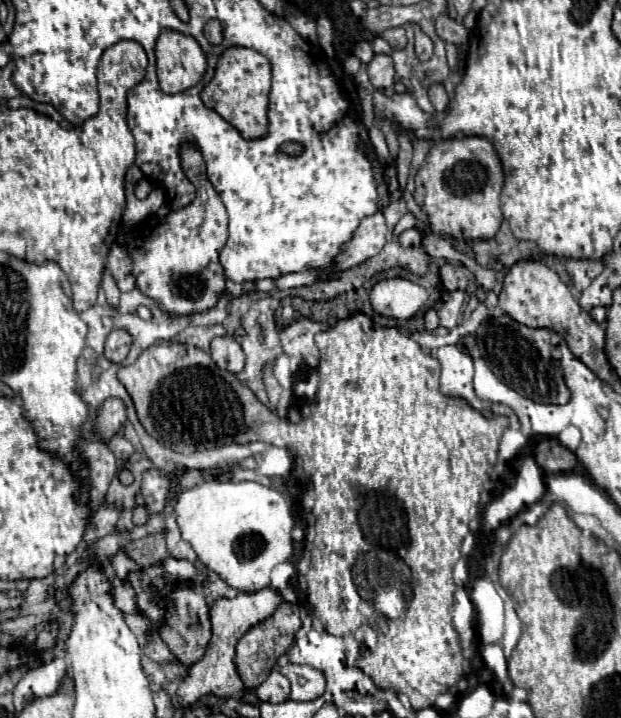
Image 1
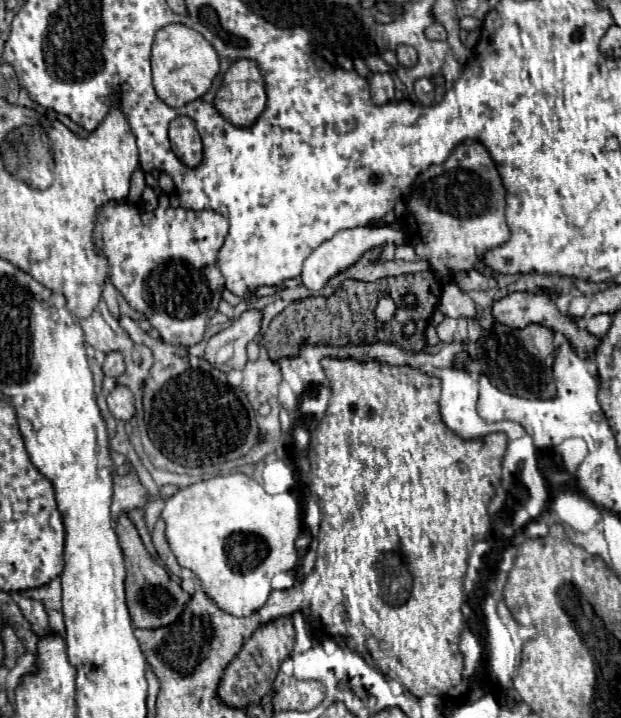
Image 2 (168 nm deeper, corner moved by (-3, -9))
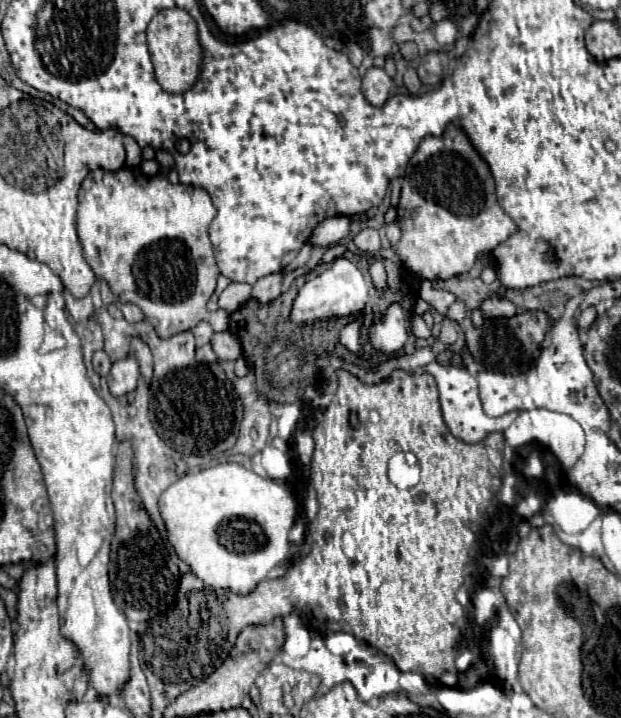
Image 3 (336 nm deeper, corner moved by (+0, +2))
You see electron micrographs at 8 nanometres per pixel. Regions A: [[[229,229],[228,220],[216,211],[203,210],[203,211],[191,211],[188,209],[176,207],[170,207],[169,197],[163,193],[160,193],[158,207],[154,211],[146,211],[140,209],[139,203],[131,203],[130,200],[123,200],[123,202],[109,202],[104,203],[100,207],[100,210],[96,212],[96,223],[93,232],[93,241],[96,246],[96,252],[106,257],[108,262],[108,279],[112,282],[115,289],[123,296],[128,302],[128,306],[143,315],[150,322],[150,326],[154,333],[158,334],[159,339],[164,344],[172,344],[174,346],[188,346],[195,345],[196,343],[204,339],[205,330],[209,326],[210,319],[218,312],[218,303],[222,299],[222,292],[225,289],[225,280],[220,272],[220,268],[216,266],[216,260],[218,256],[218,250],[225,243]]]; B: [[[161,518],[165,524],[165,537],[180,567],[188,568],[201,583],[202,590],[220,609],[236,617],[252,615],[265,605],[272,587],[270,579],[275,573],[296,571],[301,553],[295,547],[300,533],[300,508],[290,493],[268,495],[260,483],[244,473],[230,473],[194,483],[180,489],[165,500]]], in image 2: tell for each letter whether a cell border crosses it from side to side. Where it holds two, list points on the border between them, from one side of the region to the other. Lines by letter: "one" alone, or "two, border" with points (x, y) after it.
A: one
B: one

